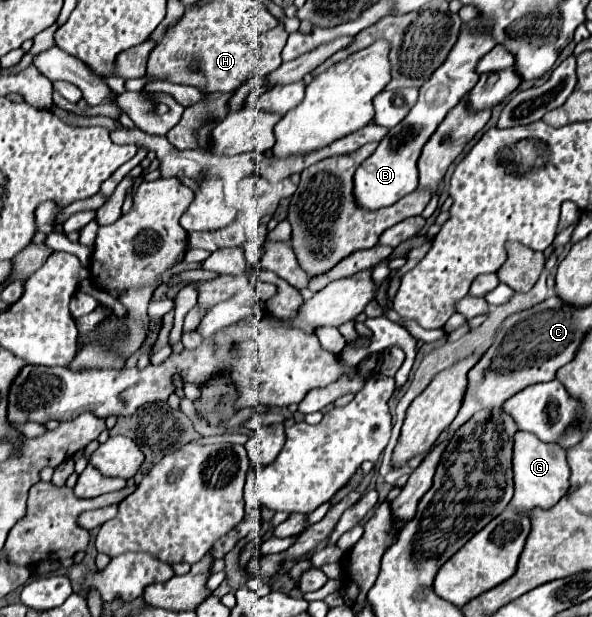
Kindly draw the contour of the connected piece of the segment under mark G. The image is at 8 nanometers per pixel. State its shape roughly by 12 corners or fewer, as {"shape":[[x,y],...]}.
{"shape":[[513,435],[511,505],[549,509],[569,489],[565,449]]}

